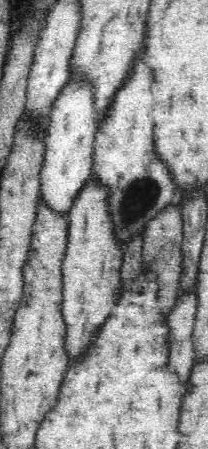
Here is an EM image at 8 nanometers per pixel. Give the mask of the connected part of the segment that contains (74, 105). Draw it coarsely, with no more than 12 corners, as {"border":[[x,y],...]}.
{"border":[[70,78],[43,140],[41,196],[70,214],[92,176],[92,88]]}

